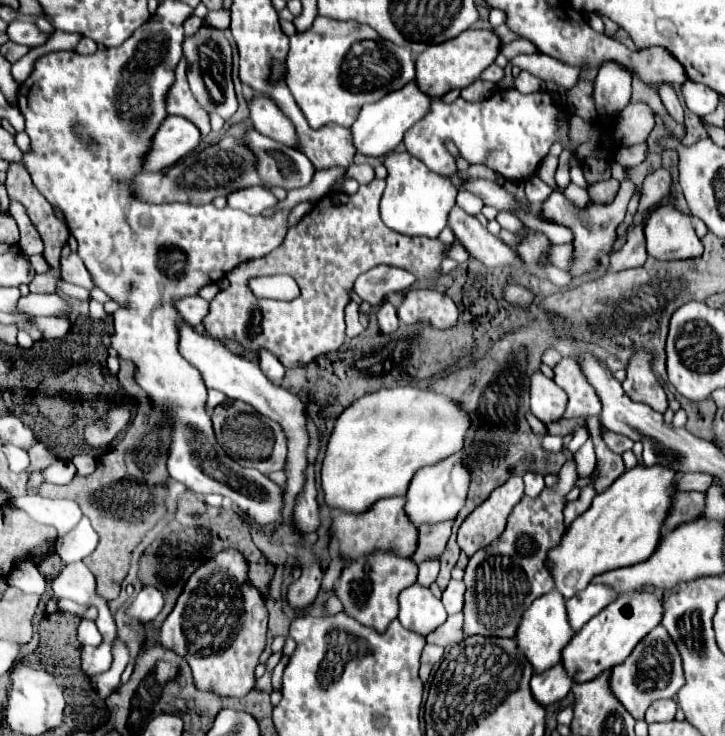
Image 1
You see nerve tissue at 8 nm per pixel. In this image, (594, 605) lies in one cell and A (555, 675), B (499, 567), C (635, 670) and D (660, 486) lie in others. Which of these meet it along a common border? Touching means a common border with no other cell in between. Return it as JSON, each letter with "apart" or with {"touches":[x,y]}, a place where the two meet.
{"A":"apart","B":"apart","C":"apart","D":{"touches":[578,592]}}

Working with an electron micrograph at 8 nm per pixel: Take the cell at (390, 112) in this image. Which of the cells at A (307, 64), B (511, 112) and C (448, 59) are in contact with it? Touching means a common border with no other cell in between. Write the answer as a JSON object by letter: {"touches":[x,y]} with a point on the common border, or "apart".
{"A":{"touches":[380,99]},"B":{"touches":[418,120]},"C":{"touches":[421,91]}}

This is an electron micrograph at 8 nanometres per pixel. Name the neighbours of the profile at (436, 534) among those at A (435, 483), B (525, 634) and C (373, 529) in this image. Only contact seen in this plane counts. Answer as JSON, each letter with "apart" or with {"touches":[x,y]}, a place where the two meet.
{"A":{"touches":[435,522]},"B":"apart","C":{"touches":[417,541]}}

